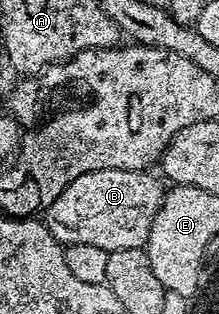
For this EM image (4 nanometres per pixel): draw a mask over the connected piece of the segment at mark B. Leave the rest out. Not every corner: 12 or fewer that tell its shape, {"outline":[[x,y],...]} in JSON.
{"outline":[[81,173],[47,204],[64,245],[146,248],[164,180]]}

